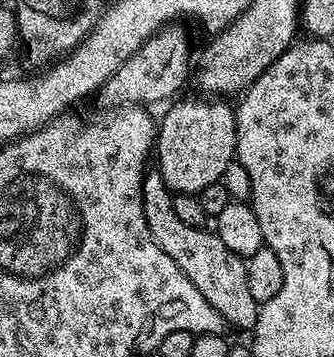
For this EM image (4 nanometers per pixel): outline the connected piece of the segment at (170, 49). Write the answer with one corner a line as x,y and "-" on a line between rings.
169,24
162,30
157,30
155,34
150,35
142,44
142,48
138,48
138,52
134,56
130,56
130,60
126,60
126,64
122,64
122,68
118,68
118,72
114,72
114,76
99,91
98,99
104,106
116,106
112,108
127,108
130,106
139,106
141,108
152,108
155,102
167,103
169,100
175,99
176,94
184,86
184,81
189,81
190,70
188,74
188,34
183,30
183,25

